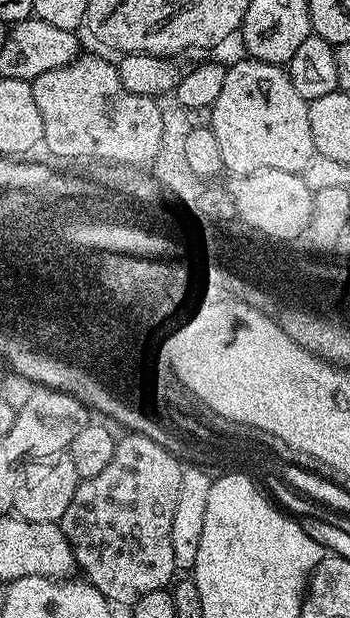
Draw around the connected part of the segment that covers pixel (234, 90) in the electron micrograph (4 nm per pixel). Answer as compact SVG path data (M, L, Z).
M242 57L239 63L229 64L220 97L216 97L212 107L210 127L216 133L216 141L220 144L225 170L235 176L251 175L254 171L268 169L302 173L316 153L312 128L308 125L308 100L296 93L296 85L292 85L289 70L283 69L277 63Z

